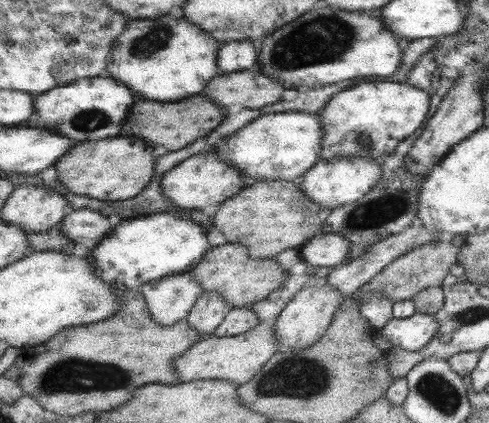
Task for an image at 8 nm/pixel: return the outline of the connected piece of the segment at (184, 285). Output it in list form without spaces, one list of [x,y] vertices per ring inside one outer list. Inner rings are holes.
[[[184,273],[140,284],[136,290],[143,294],[150,319],[164,327],[186,320],[202,288]]]

